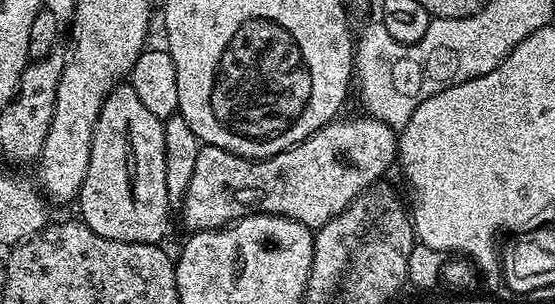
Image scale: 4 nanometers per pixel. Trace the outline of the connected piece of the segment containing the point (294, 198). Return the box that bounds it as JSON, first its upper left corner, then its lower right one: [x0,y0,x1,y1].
[180,117,398,232]

